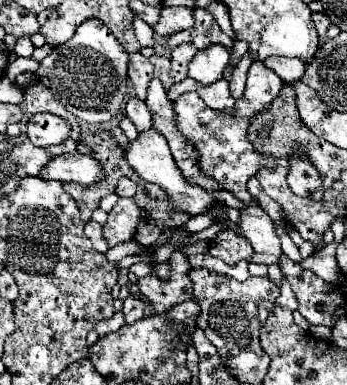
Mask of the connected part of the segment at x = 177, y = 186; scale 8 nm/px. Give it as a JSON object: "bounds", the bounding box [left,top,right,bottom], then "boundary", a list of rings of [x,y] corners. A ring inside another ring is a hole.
{"bounds":[125,129,245,217],"boundary":[[[155,129],[145,131],[145,133],[139,133],[139,139],[127,145],[125,157],[127,157],[129,165],[139,173],[139,177],[143,177],[145,181],[151,181],[151,183],[163,187],[163,191],[167,193],[169,203],[173,205],[173,209],[183,211],[183,213],[187,213],[187,215],[191,215],[191,217],[193,217],[193,215],[199,215],[199,213],[205,213],[216,201],[222,201],[226,205],[229,205],[229,207],[233,207],[237,210],[241,210],[245,207],[245,203],[239,201],[239,199],[228,191],[207,193],[203,187],[191,185],[191,183],[183,177],[181,169],[175,165],[175,159],[171,157],[171,151],[169,151],[169,147],[167,147],[165,137],[159,135]]]}

